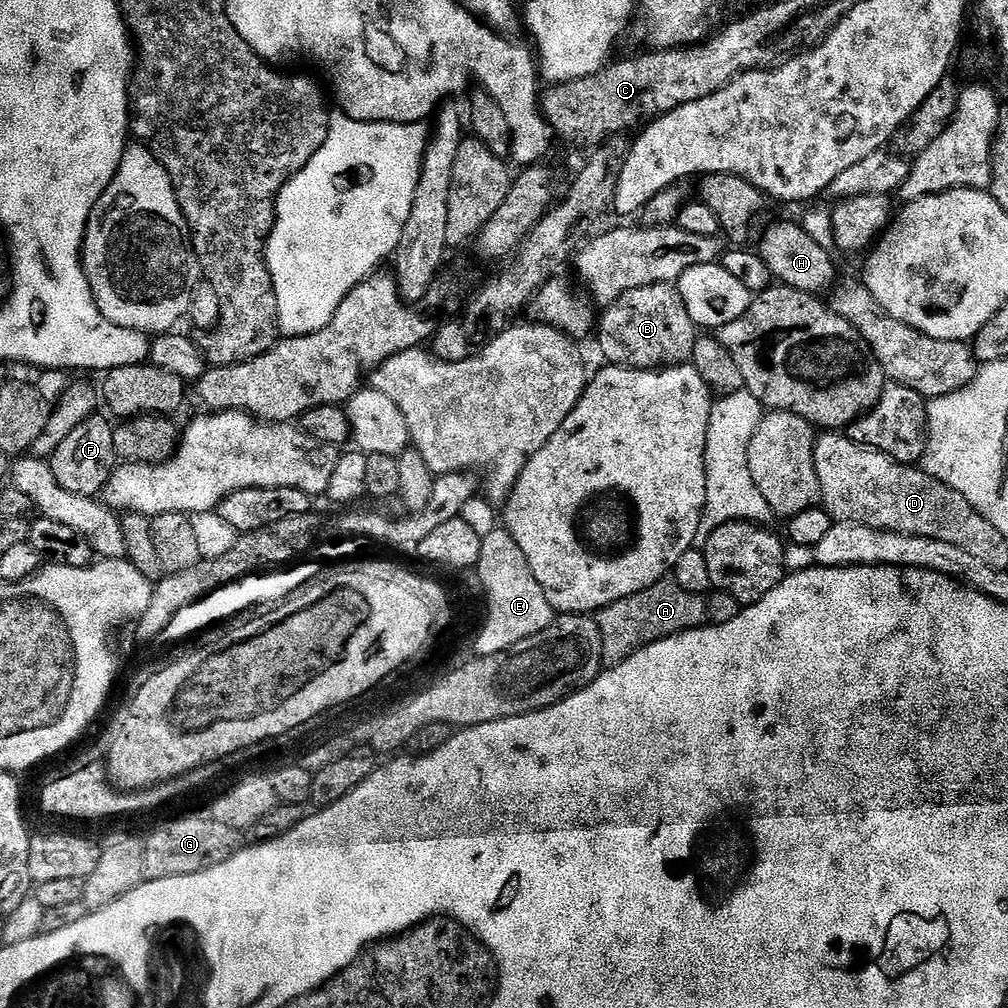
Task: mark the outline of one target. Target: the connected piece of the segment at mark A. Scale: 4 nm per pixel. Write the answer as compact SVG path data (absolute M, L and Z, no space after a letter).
M674 578L659 580L654 582L654 586L646 586L646 590L630 594L630 598L618 598L618 602L595 613L594 619L602 642L600 659L608 666L621 664L626 662L626 658L654 642L705 627L707 618L704 596L682 590L682 586L678 586Z

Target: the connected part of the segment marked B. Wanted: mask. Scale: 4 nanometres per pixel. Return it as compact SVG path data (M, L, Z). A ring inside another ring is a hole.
M676 284L638 286L638 290L630 290L613 304L607 305L603 312L604 317L598 320L600 352L608 359L605 361L609 365L659 370L678 368L691 361L698 329L682 302Z

